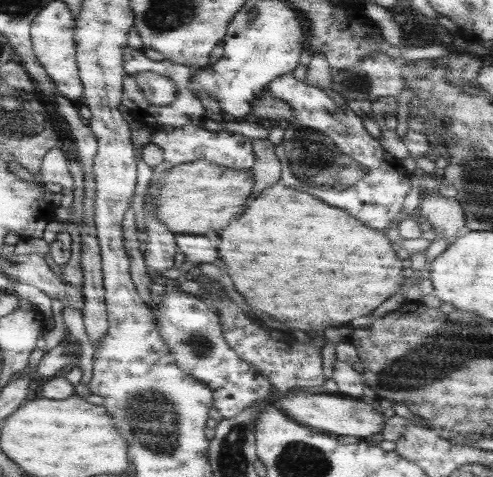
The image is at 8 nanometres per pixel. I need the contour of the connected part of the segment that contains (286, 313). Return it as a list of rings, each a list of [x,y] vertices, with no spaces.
[[[273,184],[269,188],[265,188],[241,214],[241,218],[235,218],[231,220],[229,226],[225,226],[221,232],[219,232],[219,244],[217,244],[217,256],[221,263],[227,266],[227,274],[233,282],[233,288],[245,298],[245,302],[251,306],[251,308],[257,308],[265,314],[269,314],[271,318],[275,318],[277,322],[281,324],[287,324],[289,328],[295,328],[295,330],[323,330],[327,326],[339,326],[339,324],[345,324],[357,316],[365,316],[369,314],[369,310],[375,310],[383,300],[387,300],[391,294],[395,294],[403,282],[401,277],[402,266],[400,259],[393,252],[391,248],[391,239],[387,238],[381,232],[375,232],[375,230],[369,230],[365,226],[361,226],[353,216],[349,216],[347,212],[341,212],[333,206],[327,206],[323,204],[321,200],[309,196],[308,193],[299,192],[293,190],[293,188],[285,188],[284,184]]]

